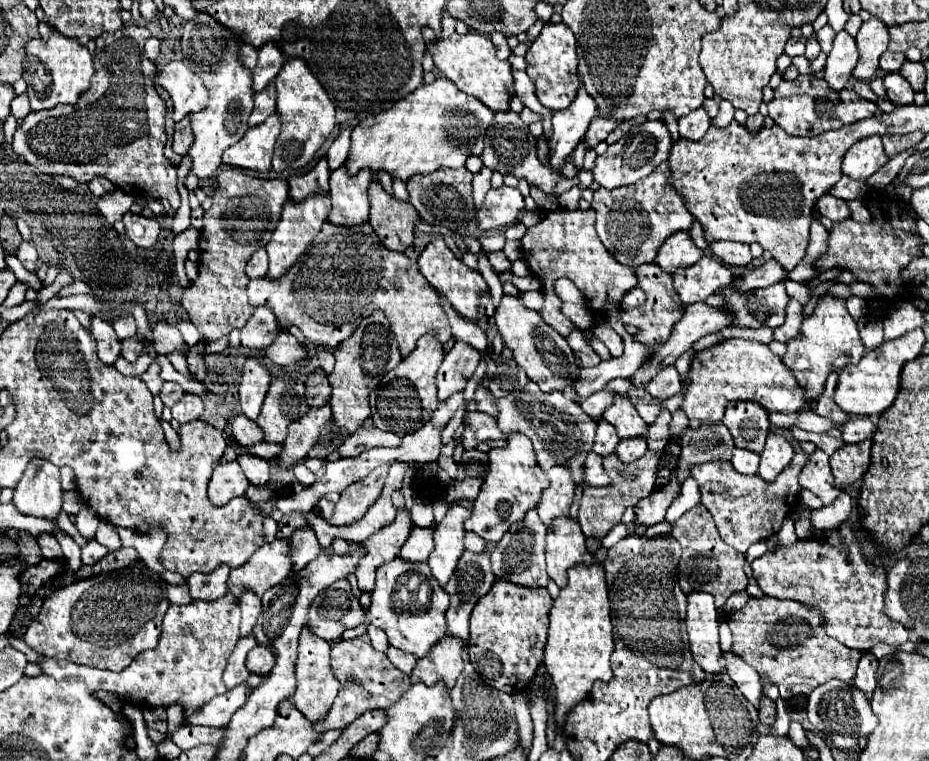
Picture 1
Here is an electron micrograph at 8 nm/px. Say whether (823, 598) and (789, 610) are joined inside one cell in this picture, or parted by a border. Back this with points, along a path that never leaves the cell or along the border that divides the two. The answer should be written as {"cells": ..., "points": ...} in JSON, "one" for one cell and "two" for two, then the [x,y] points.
{"cells":"two","points":[[764,595],[782,600],[795,600],[806,606],[816,608],[817,611],[822,613],[826,634],[845,647],[848,647]]}

